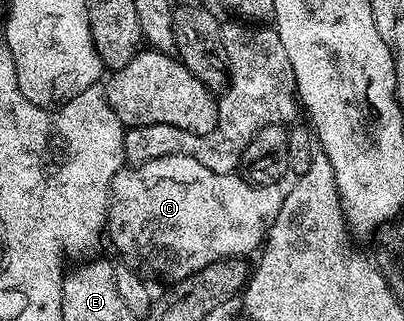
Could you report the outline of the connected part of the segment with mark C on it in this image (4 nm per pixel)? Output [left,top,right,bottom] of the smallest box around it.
[106,155,285,281]

